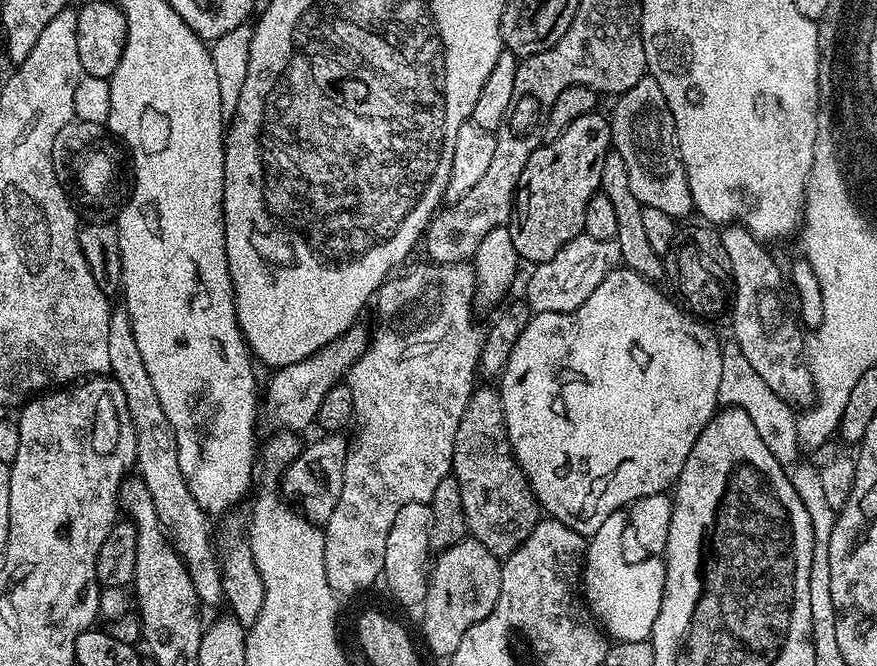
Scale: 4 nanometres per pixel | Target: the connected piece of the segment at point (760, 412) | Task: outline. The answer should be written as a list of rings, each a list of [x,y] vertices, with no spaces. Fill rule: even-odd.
[[[732,337],[721,341],[722,354],[721,381],[719,382],[719,400],[723,407],[735,407],[746,410],[750,420],[758,428],[762,440],[770,446],[771,454],[785,466],[797,461],[800,447],[797,442],[797,424],[795,411],[779,391],[771,390],[742,352],[738,342]]]

